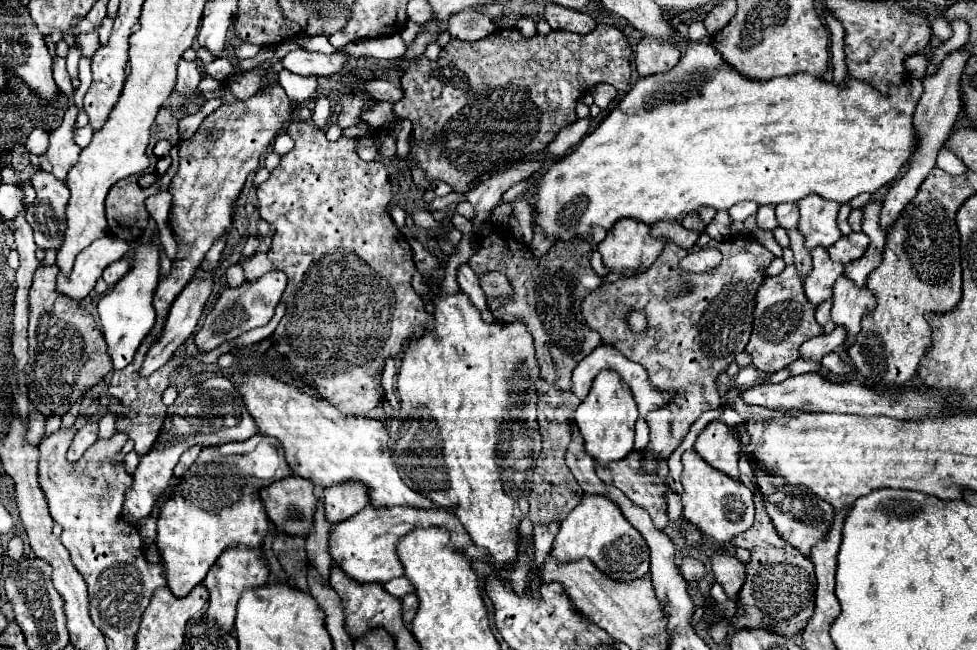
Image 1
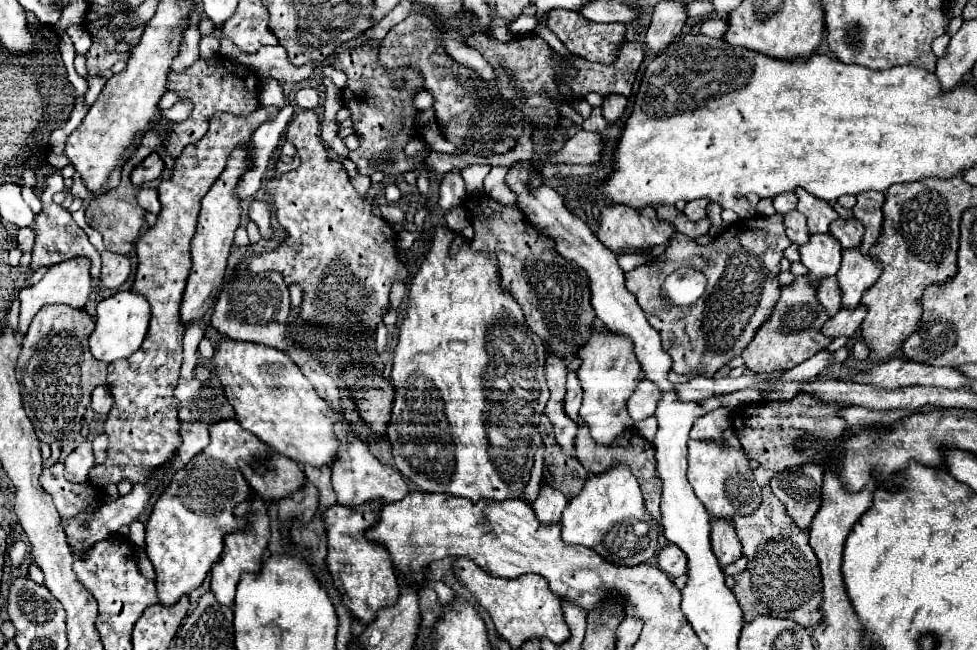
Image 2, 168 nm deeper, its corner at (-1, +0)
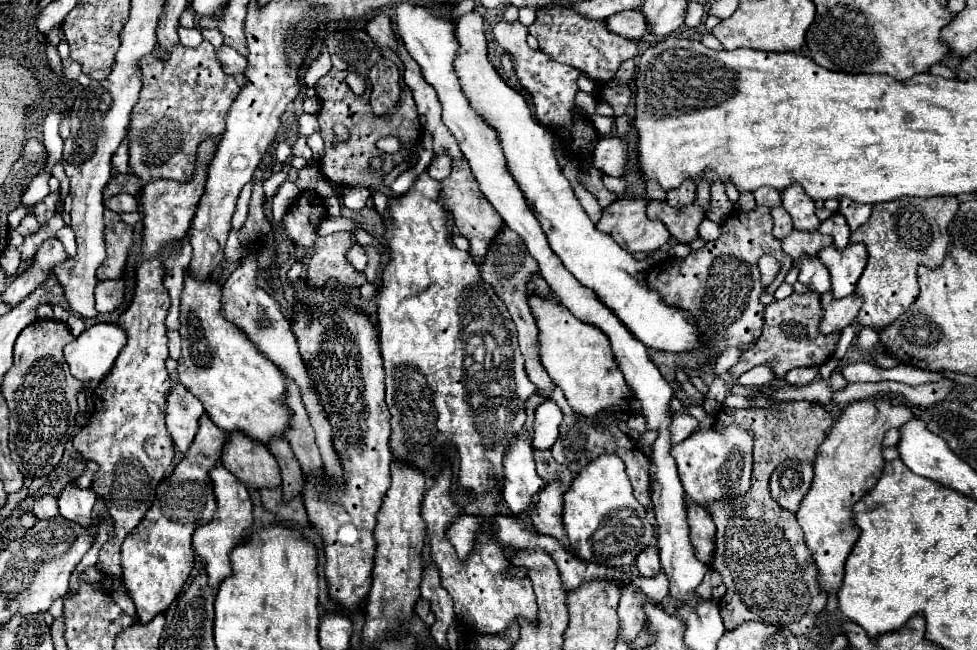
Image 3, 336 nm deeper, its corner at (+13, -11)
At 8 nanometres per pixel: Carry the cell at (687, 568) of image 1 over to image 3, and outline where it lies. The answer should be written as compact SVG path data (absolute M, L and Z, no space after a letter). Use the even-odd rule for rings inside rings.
M649 546L649 548L641 550L641 554L639 554L637 560L635 560L635 566L637 566L637 570L639 570L641 576L647 576L647 578L657 576L657 572L661 570L657 552L659 552L659 550L657 550L655 546Z

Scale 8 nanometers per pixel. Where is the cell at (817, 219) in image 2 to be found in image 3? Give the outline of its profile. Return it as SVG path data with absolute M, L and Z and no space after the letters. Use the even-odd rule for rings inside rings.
M791 184L781 192L783 208L791 214L795 230L817 230L819 228L819 218L815 216L815 202L809 200L801 184Z

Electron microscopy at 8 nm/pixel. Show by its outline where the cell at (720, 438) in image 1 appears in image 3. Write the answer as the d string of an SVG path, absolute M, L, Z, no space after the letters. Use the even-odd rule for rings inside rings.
M675 410L671 416L671 424L669 424L671 444L677 444L677 442L683 442L685 438L689 438L697 430L697 426L699 426L699 422L691 414Z

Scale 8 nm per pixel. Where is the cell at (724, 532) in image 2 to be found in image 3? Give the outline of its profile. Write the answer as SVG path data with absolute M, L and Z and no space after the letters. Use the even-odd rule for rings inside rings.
M687 500L687 522L689 522L689 538L695 548L695 556L709 564L713 560L715 548L715 524L701 504L693 504Z

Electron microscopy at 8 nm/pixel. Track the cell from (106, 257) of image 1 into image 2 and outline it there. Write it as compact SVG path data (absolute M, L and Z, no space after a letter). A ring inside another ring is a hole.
M73 257L73 259L61 261L59 265L53 265L39 283L35 283L33 287L21 289L21 295L19 295L19 299L21 299L19 331L21 333L27 331L31 319L35 317L35 313L43 305L63 303L63 305L69 305L69 307L83 307L89 299L89 293L91 293L91 261L87 257Z

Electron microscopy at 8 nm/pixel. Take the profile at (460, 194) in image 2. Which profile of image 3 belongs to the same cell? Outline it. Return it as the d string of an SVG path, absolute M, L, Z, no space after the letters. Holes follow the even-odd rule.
M441 154L441 156L433 158L429 168L427 168L427 172L429 172L431 178L437 178L437 180L447 178L449 172L451 172L451 156L449 154Z

